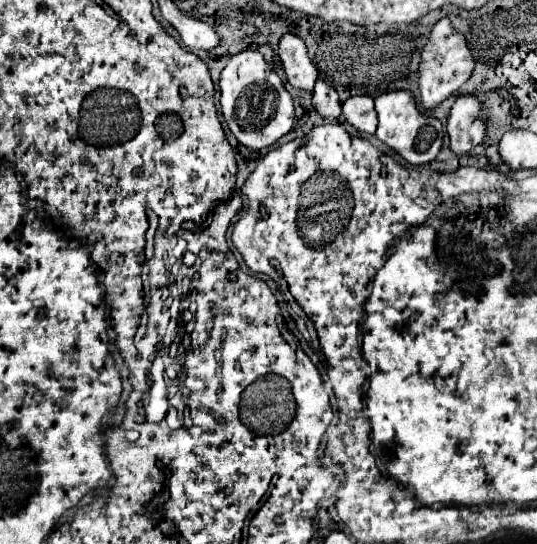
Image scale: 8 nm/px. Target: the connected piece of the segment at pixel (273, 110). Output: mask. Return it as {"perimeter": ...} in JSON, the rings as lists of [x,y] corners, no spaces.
{"perimeter":[[[243,50],[241,54],[231,56],[229,64],[221,72],[219,88],[225,122],[243,146],[251,150],[263,150],[293,130],[295,108],[291,94],[285,90],[281,78],[271,70],[271,66],[267,66],[259,52]]]}

